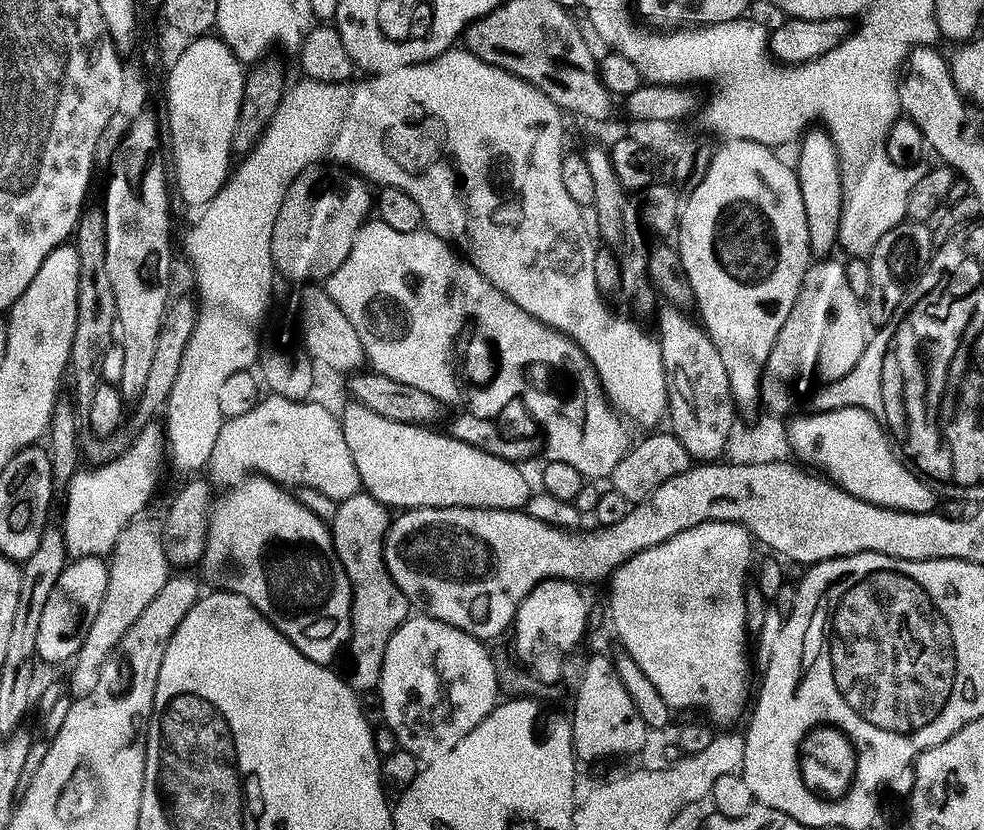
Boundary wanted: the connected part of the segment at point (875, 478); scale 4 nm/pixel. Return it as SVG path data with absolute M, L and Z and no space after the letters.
M839 408L833 412L820 410L812 415L816 416L791 421L795 431L789 432L790 448L796 451L797 461L805 460L813 464L808 465L813 469L821 468L825 472L821 473L836 487L879 508L906 514L937 511L938 499L932 493L933 485L901 459L882 421L874 414L864 408Z

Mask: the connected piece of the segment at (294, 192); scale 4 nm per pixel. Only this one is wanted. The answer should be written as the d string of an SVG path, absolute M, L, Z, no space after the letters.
M327 167L307 168L296 179L274 226L272 257L277 273L304 285L326 282L350 258L358 234L369 223L368 211L374 208L369 181L344 170L327 172L324 168Z

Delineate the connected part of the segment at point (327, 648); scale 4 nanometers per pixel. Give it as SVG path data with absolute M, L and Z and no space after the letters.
M253 476L244 481L243 484L233 487L229 496L219 497L212 515L212 530L208 535L208 552L204 556L202 565L203 579L213 585L213 589L222 592L233 592L236 596L241 596L249 600L263 616L271 620L272 625L291 642L299 652L310 662L325 666L335 665L336 655L340 652L340 647L347 645L352 638L352 583L346 574L344 564L336 552L336 540L332 536L332 529L322 518L315 516L299 499L296 500L289 489L267 480L264 476Z

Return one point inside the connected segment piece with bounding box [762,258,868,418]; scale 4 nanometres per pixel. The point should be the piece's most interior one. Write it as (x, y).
(825, 339)

